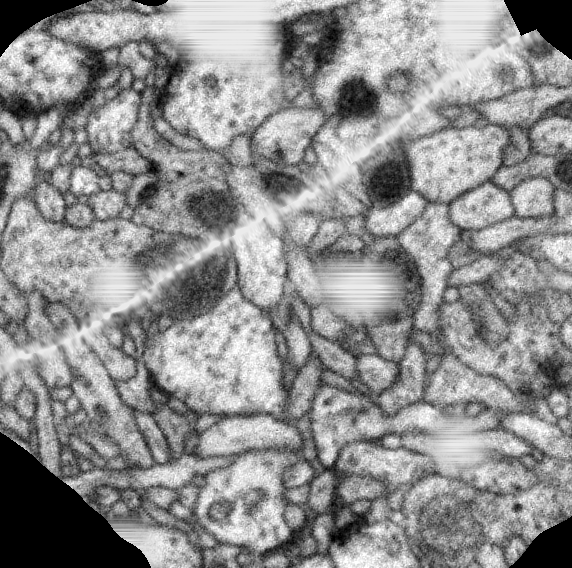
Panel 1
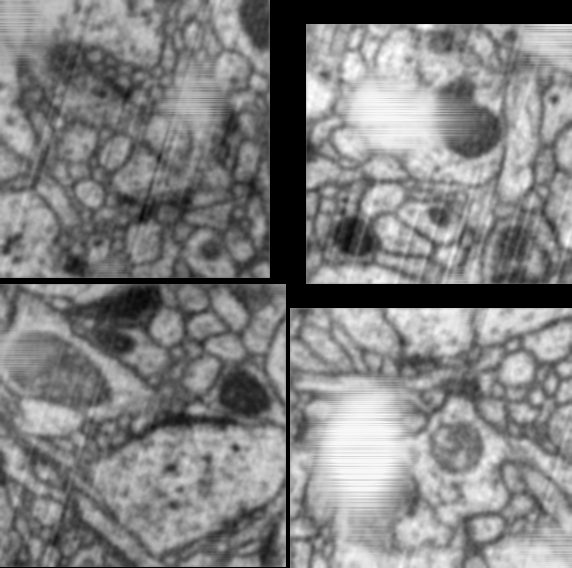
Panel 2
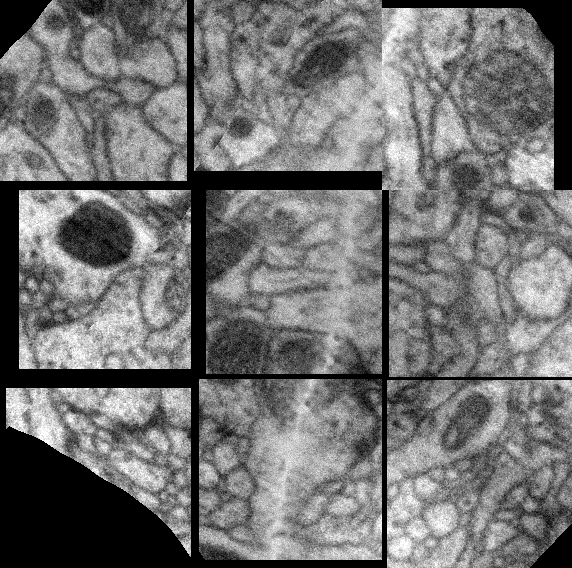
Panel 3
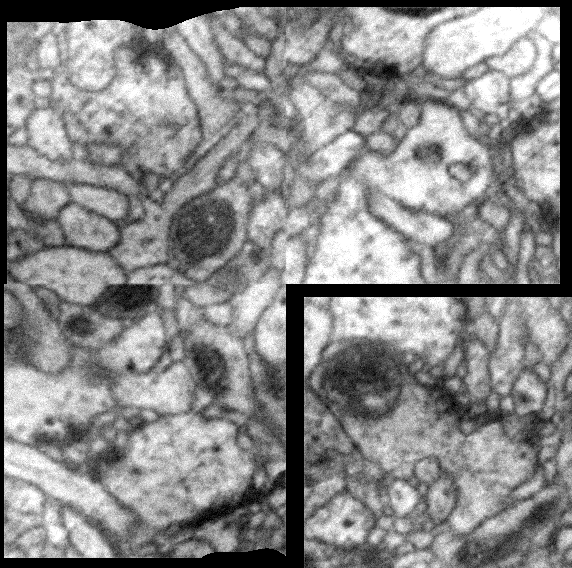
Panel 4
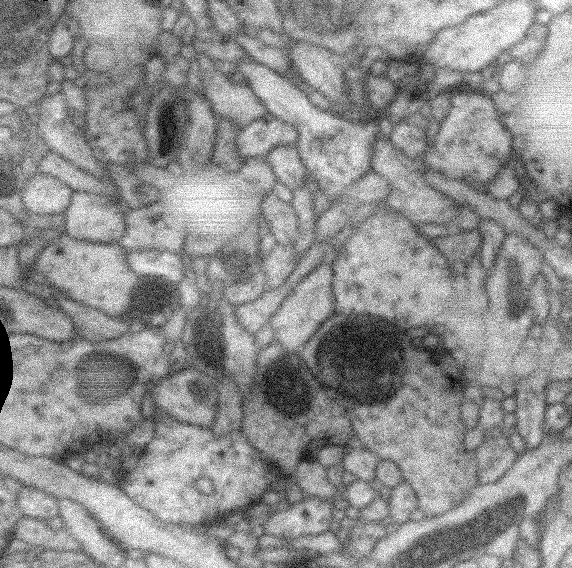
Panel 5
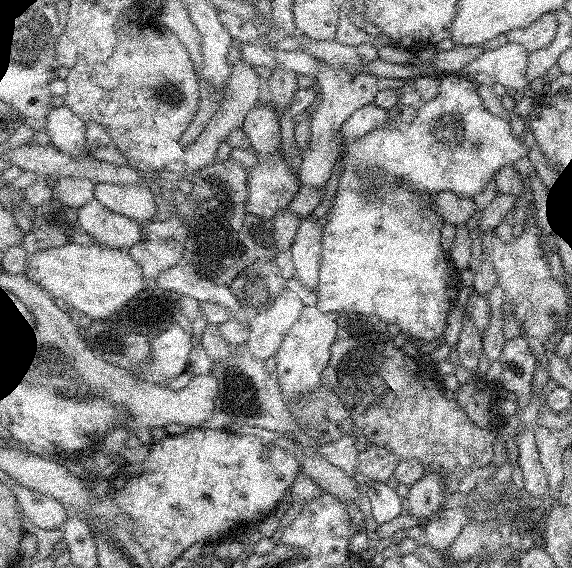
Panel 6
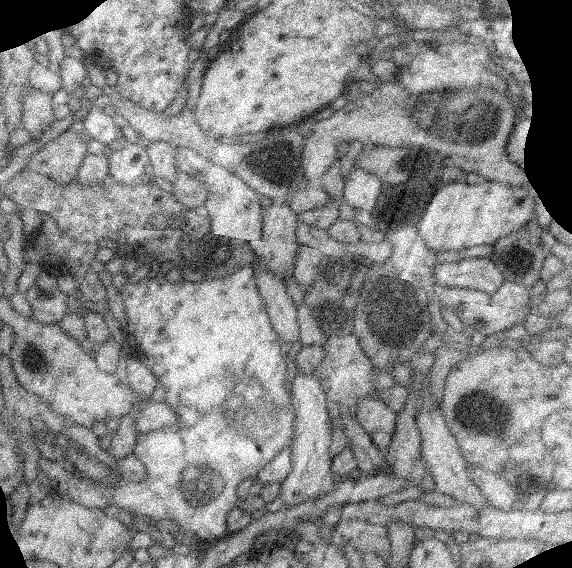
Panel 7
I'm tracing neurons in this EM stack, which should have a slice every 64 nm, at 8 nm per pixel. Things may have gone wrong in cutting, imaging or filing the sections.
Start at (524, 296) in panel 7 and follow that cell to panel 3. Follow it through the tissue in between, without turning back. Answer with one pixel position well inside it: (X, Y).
(152, 62)

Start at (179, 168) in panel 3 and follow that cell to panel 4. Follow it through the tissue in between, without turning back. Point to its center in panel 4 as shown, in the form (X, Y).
(162, 279)

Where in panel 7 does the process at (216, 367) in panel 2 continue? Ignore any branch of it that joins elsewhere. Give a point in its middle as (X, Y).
(470, 127)

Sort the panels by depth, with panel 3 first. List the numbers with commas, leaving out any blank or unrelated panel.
3, 5, 1, 4, 6, 7, 2

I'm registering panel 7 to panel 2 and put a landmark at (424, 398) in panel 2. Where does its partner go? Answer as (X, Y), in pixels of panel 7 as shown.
(246, 517)

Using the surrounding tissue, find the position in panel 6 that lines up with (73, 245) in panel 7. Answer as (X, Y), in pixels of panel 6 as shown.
(472, 402)

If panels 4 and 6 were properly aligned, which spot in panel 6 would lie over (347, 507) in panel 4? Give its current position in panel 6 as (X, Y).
(324, 514)

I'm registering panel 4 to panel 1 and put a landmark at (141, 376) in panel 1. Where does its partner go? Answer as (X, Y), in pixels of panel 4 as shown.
(465, 329)

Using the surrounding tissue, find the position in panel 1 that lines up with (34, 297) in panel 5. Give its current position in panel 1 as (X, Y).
(475, 106)

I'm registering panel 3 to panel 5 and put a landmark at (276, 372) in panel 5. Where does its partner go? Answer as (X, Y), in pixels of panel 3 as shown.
(239, 334)

